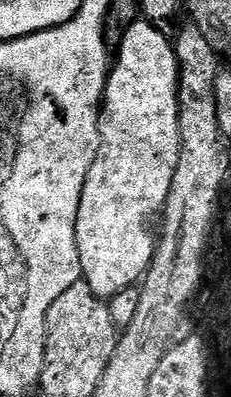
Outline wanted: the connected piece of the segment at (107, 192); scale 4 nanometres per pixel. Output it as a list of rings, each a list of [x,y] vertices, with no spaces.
[[[140,19],[132,23],[129,31],[125,31],[123,42],[117,46],[117,53],[119,53],[119,58],[116,61],[114,58],[113,64],[110,66],[107,89],[103,93],[103,103],[99,115],[99,146],[95,152],[95,162],[83,188],[81,207],[77,213],[77,251],[83,272],[82,280],[86,281],[89,287],[93,287],[96,295],[104,299],[117,295],[117,291],[125,291],[125,287],[139,285],[142,282],[147,268],[155,258],[157,244],[156,234],[151,234],[151,217],[158,218],[162,214],[163,202],[169,195],[173,175],[177,171],[179,162],[179,64],[172,38],[168,34],[157,31],[157,27],[153,27],[147,21]]]

